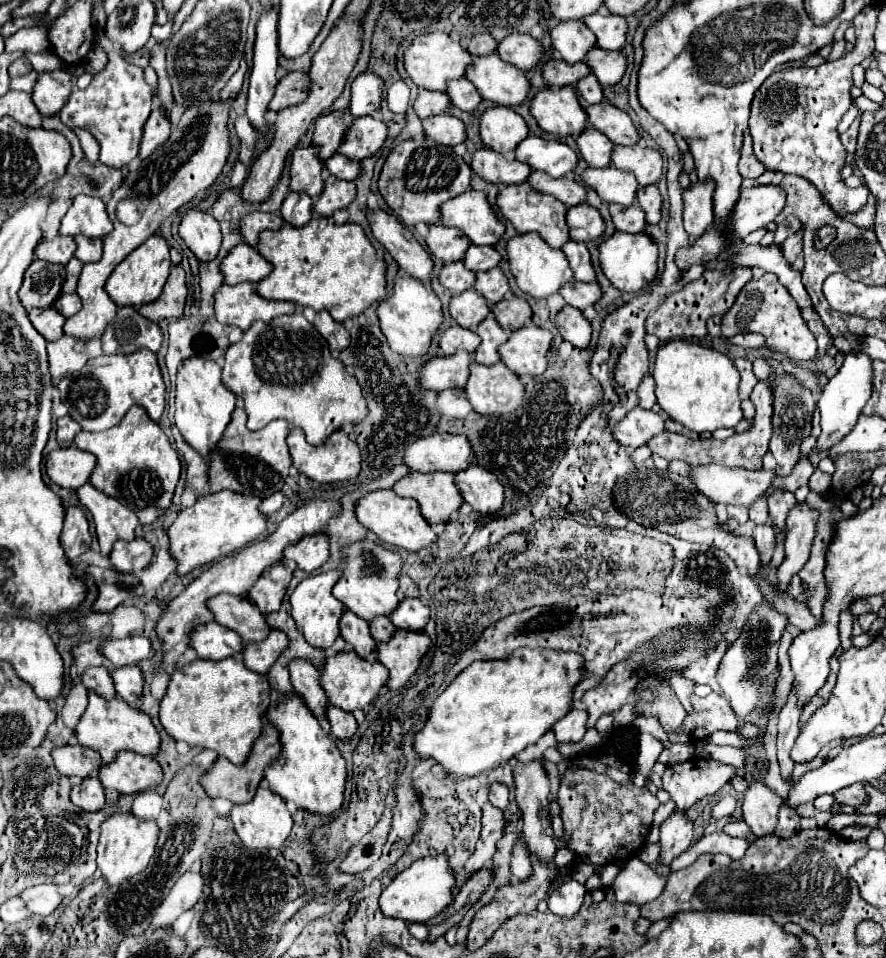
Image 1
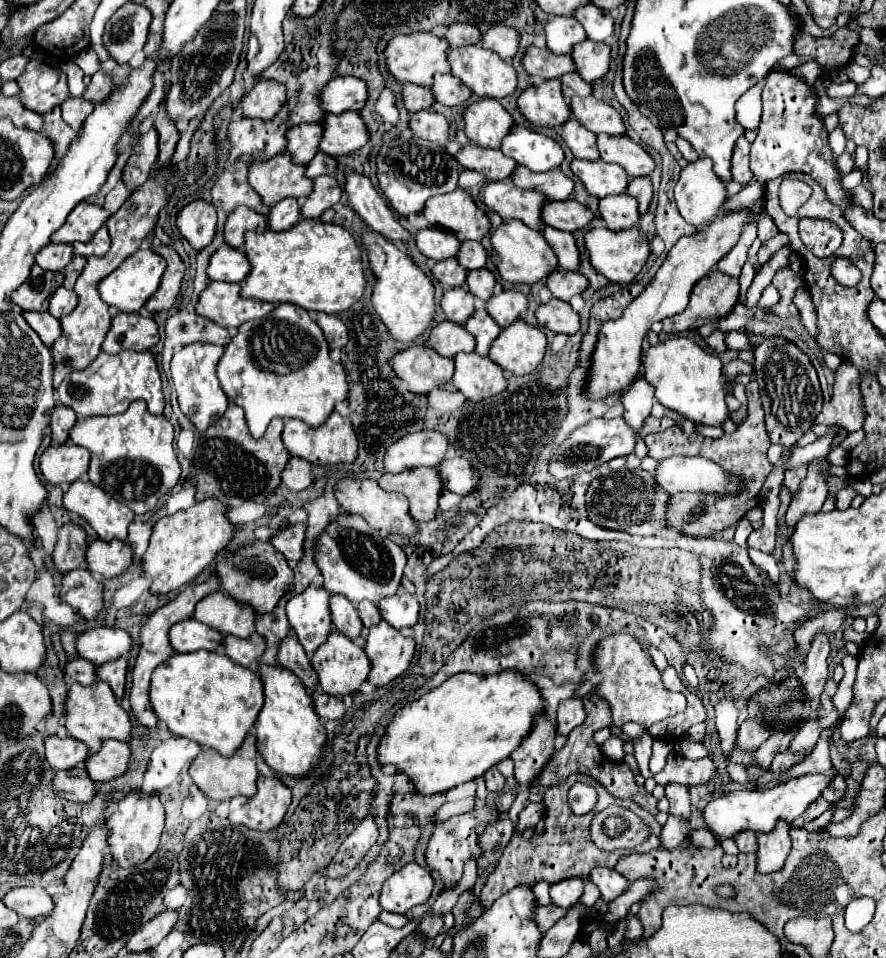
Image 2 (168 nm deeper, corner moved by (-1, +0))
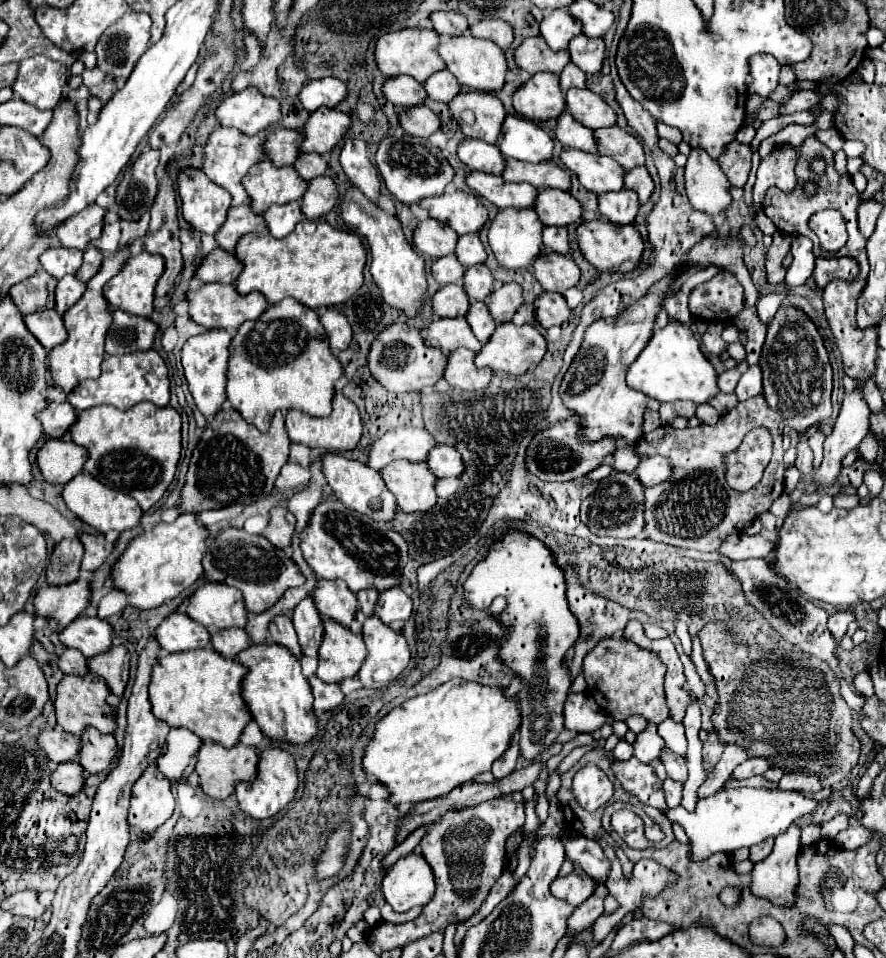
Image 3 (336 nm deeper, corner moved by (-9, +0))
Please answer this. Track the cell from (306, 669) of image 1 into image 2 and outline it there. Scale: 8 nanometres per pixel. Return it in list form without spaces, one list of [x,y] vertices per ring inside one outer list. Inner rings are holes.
[[[288,635],[280,641],[280,647],[278,647],[278,663],[288,667],[294,675],[300,677],[300,681],[310,687],[314,685],[318,679],[316,679],[316,673],[312,669],[312,663],[310,659],[306,657],[302,645],[298,643],[298,639],[294,635]]]

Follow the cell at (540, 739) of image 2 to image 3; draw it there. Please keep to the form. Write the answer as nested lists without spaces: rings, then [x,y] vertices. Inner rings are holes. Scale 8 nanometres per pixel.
[[[522,531],[502,533],[500,539],[492,543],[488,557],[474,567],[472,575],[464,583],[464,599],[472,607],[488,609],[498,595],[508,599],[508,607],[496,619],[504,625],[512,625],[514,629],[502,639],[500,661],[526,685],[526,689],[522,689],[516,697],[522,711],[520,753],[526,761],[534,761],[564,729],[562,705],[570,689],[570,673],[562,665],[562,657],[572,647],[580,631],[576,617],[568,609],[564,591],[564,575],[560,567],[554,565],[550,551],[544,543]]]

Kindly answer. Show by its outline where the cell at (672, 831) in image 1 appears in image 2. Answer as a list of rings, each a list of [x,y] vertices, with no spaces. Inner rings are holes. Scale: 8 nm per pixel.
[[[668,783],[666,785],[666,797],[670,801],[670,813],[678,817],[690,817],[690,799],[688,789],[680,783]]]

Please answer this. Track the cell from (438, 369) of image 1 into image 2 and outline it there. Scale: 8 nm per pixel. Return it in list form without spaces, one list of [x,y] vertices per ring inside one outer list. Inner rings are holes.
[[[408,347],[396,351],[388,361],[396,377],[408,383],[412,393],[428,393],[448,383],[454,375],[454,361],[430,347]]]

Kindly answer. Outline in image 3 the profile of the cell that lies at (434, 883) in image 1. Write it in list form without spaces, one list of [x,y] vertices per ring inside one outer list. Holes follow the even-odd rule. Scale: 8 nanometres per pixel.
[[[414,853],[408,855],[408,857],[398,859],[388,869],[386,877],[382,879],[384,899],[386,899],[386,903],[392,905],[394,911],[408,911],[408,909],[412,909],[416,905],[426,905],[432,899],[434,889],[436,889],[436,885],[434,885],[434,873],[432,873],[430,865],[426,863],[424,857],[414,857]]]

